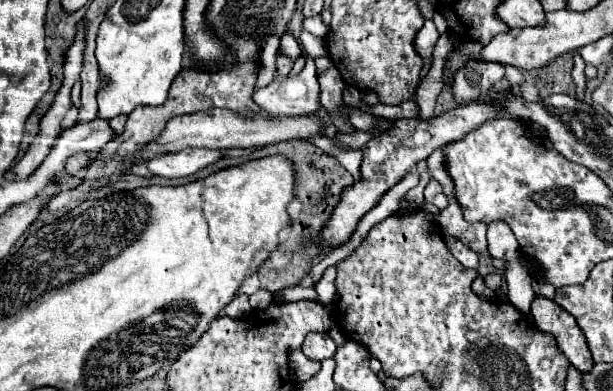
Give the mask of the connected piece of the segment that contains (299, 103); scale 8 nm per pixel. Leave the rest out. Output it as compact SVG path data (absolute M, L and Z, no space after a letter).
M307 30L301 32L299 36L305 52L307 52L307 64L303 68L303 72L299 72L297 76L283 76L283 78L275 78L269 86L261 88L255 92L253 100L255 104L259 104L259 108L267 114L275 114L275 116L315 116L321 110L321 98L319 98L319 82L317 82L317 68L315 68L315 56L327 54L325 50L325 42L315 38L313 34L309 34Z

